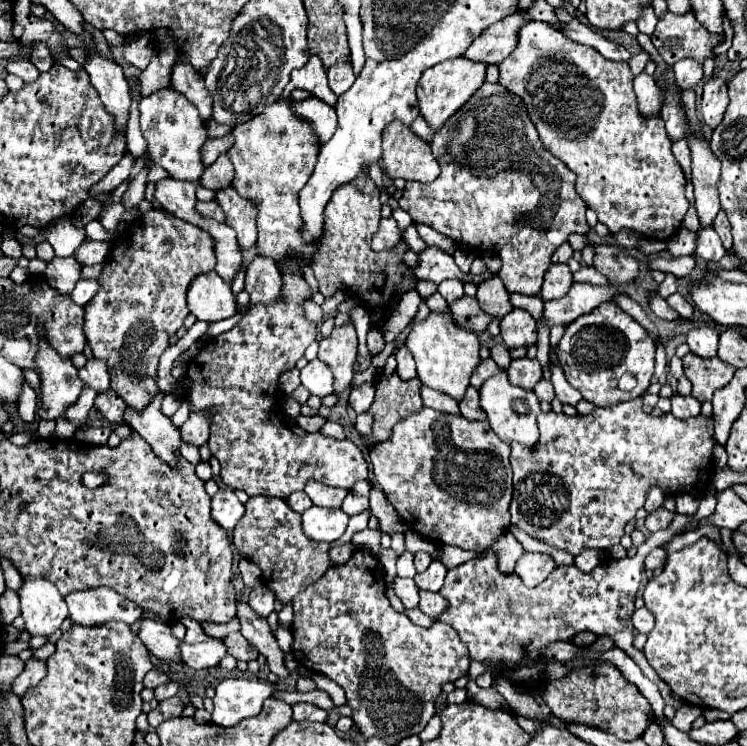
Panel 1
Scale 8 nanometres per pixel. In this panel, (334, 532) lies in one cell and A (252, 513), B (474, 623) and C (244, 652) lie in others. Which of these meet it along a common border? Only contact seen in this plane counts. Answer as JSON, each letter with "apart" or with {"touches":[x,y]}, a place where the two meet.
{"A":{"touches":[310,537]},"B":"apart","C":"apart"}

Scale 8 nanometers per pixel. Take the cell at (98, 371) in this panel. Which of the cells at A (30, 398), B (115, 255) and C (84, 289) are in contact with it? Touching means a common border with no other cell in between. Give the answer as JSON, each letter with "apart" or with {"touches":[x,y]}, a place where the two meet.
{"A":"apart","B":{"touches":[108,368]},"C":"apart"}

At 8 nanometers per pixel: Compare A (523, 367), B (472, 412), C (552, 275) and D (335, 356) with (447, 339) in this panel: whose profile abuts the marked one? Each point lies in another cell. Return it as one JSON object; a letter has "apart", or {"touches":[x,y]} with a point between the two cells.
{"A":"apart","B":{"touches":[463,393]},"C":"apart","D":"apart"}

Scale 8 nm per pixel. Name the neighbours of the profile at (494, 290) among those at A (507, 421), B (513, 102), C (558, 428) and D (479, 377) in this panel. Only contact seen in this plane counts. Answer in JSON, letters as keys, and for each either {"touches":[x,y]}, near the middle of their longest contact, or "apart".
{"A":"apart","B":{"touches":[503,283]},"C":"apart","D":"apart"}

